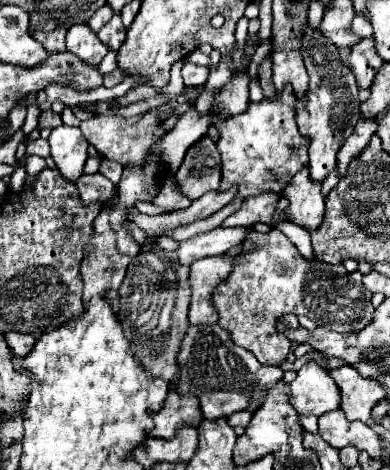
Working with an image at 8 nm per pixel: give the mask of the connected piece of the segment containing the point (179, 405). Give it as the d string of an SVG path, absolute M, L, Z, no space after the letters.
M173 392L167 394L167 400L163 402L159 412L149 414L155 420L155 426L147 432L149 438L175 438L177 424L185 422L193 428L197 428L203 420L203 414L199 412L199 406L191 396L175 396Z

